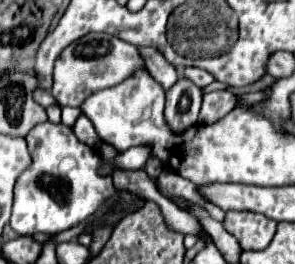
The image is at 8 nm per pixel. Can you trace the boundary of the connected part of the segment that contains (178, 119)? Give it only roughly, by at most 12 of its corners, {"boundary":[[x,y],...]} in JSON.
{"boundary":[[186,78],[166,92],[174,132],[198,122],[202,88]]}

